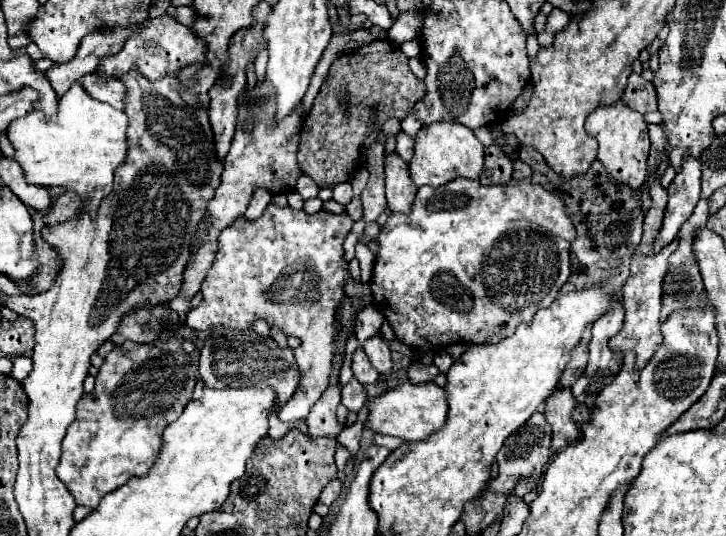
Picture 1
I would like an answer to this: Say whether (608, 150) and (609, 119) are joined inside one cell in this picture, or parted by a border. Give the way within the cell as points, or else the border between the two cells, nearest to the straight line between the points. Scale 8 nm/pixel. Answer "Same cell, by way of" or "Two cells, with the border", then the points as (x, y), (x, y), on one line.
Same cell, by way of (618, 136)

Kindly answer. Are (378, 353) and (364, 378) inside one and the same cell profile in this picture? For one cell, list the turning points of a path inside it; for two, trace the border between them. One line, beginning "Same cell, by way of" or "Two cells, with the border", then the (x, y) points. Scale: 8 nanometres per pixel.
Two cells, with the border (362, 347), (365, 351), (365, 354), (367, 354), (368, 359), (371, 361), (371, 364), (380, 372), (380, 375), (382, 377)

